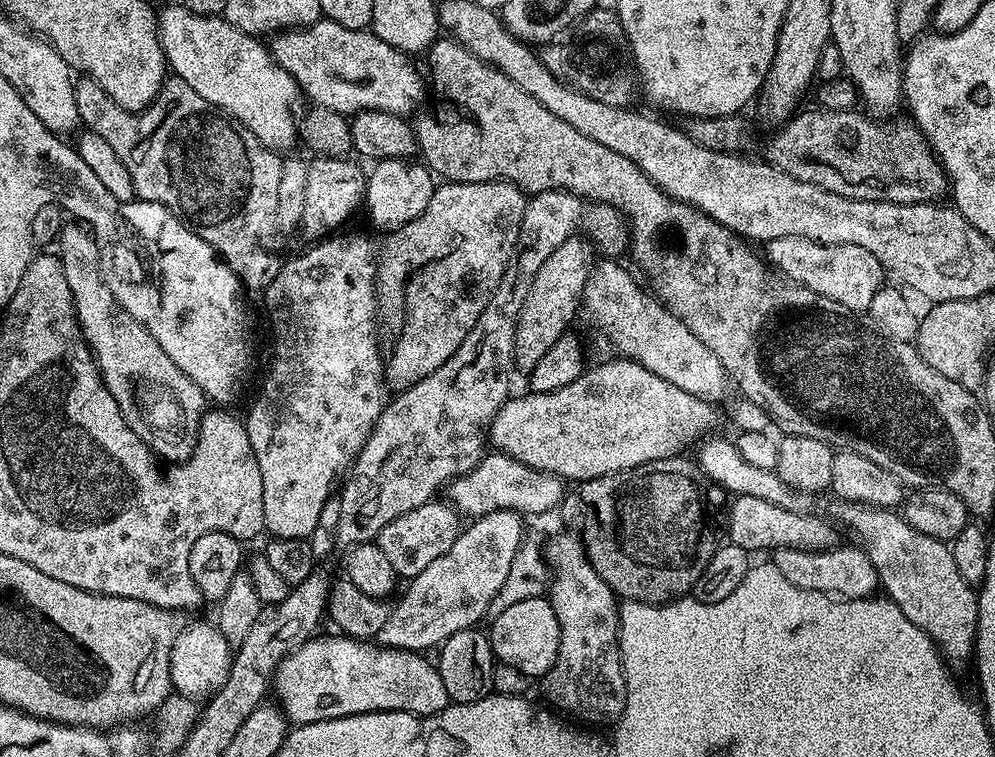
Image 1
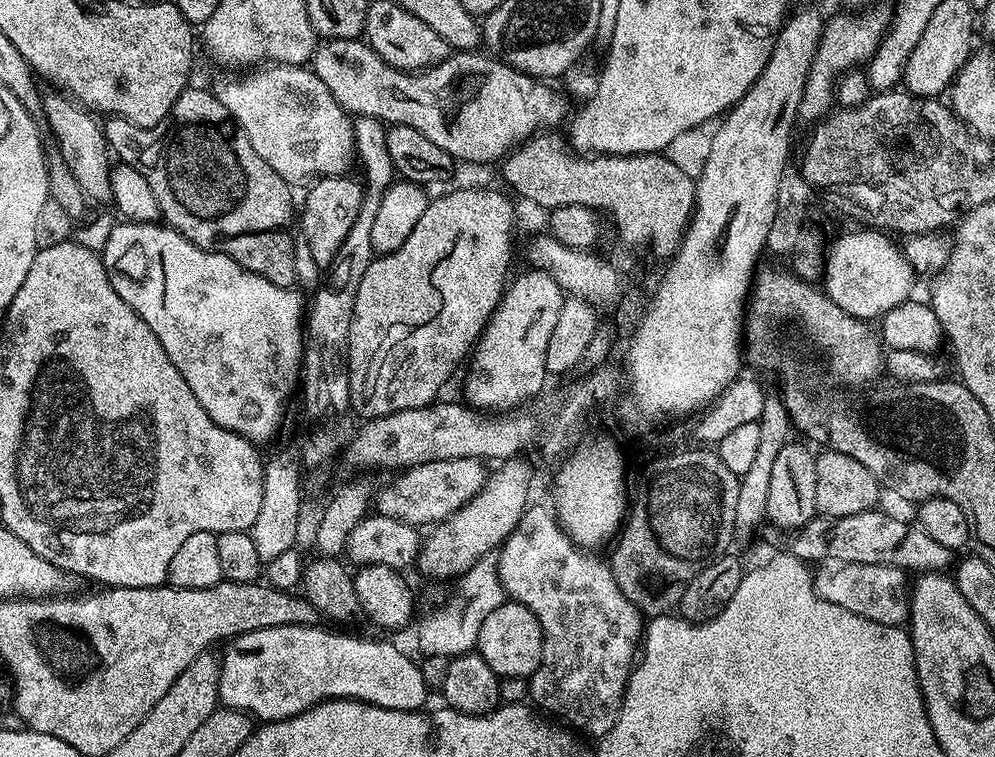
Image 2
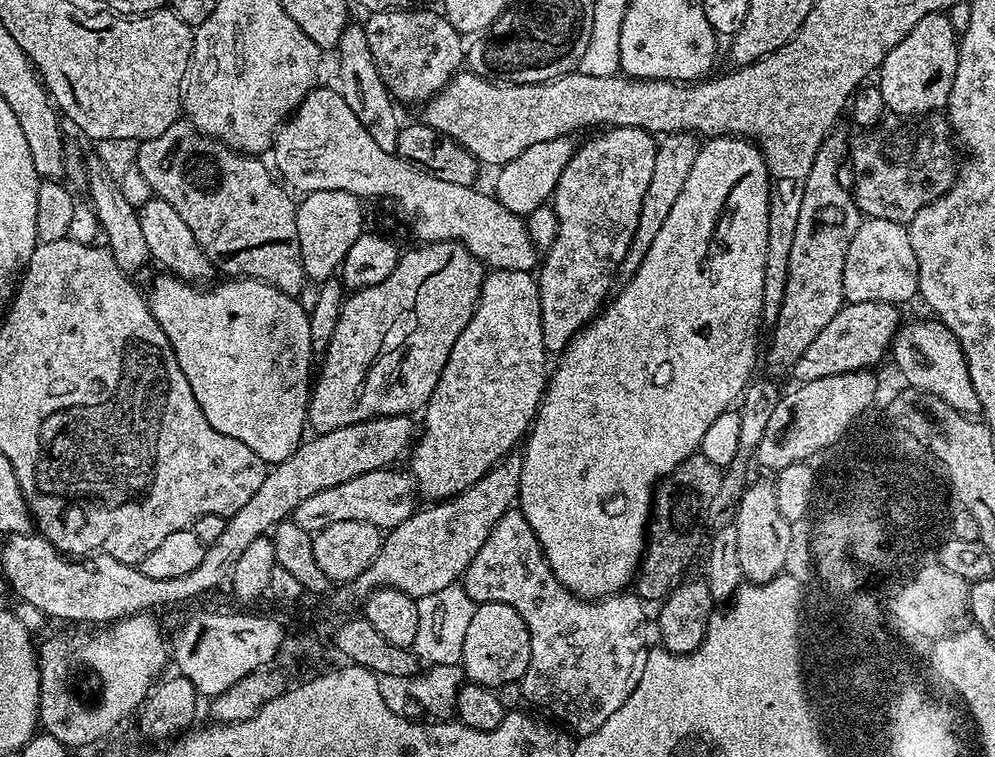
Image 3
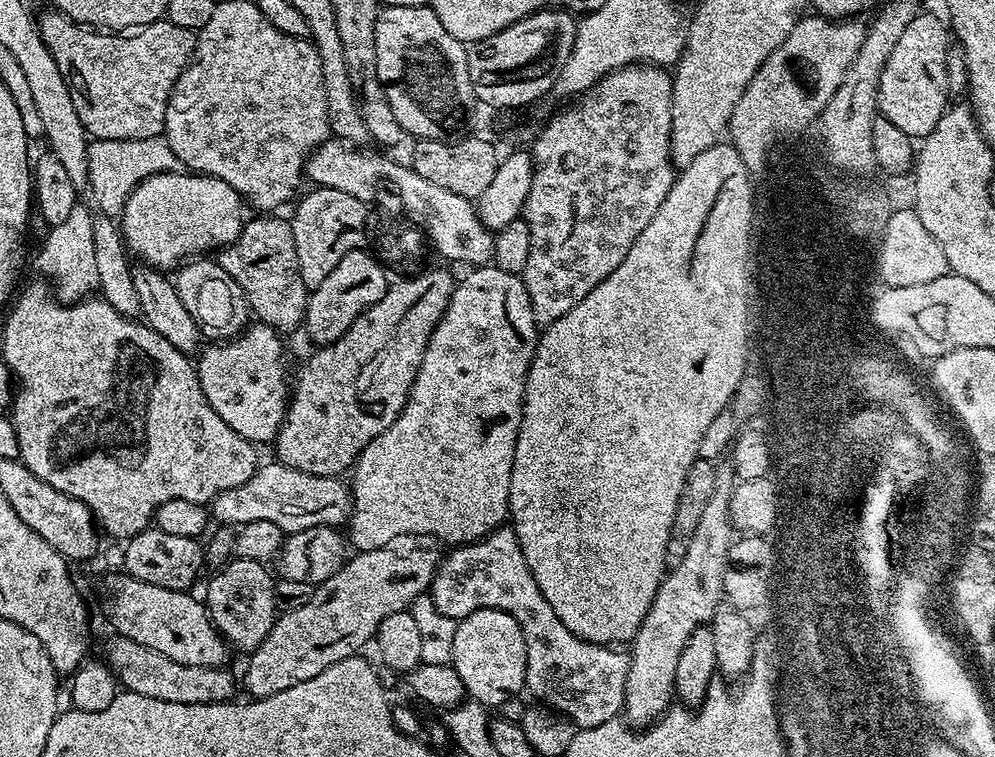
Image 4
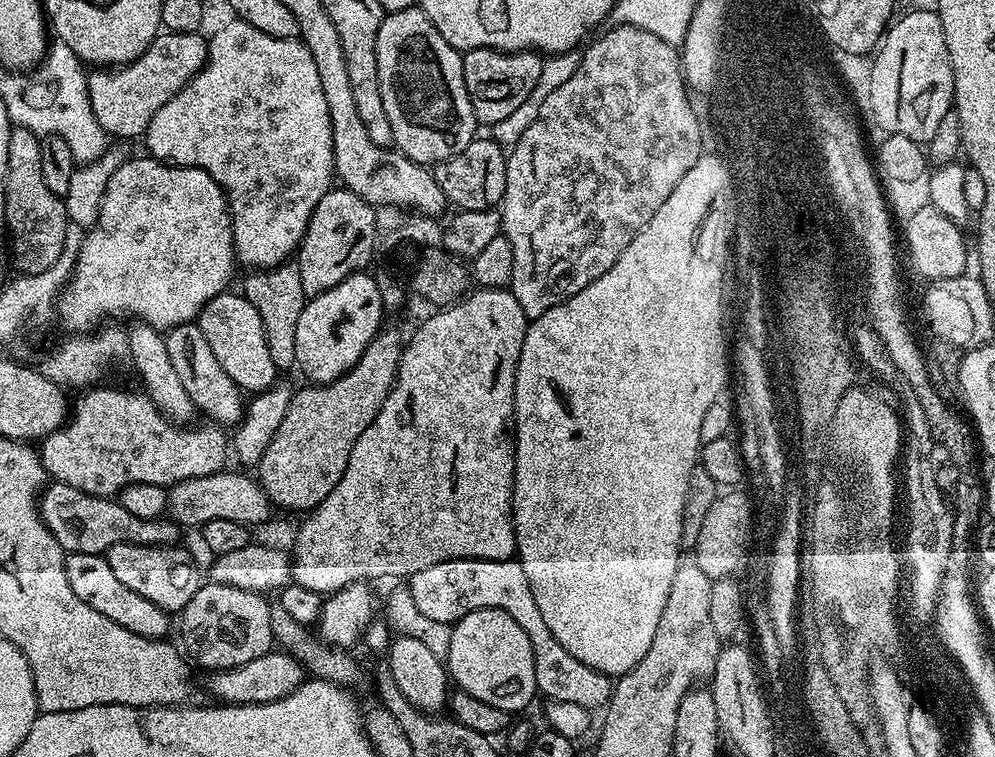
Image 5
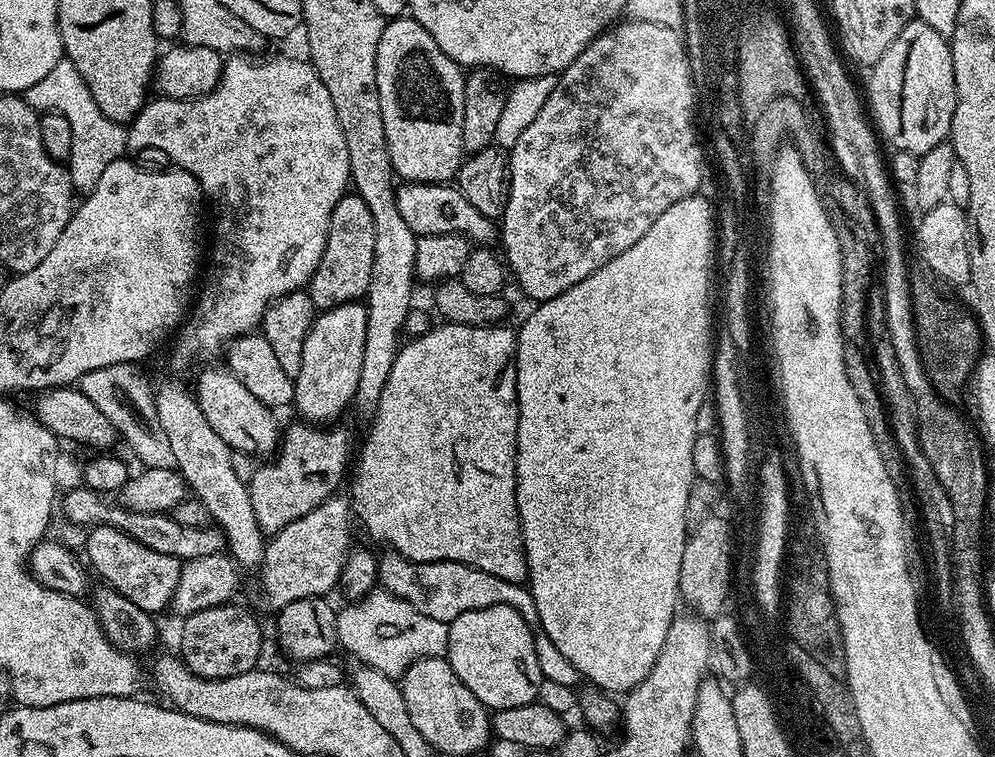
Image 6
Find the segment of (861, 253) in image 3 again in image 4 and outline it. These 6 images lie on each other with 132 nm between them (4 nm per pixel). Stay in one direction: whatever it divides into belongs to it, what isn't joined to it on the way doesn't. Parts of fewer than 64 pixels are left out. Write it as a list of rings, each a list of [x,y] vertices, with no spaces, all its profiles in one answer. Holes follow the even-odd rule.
[[[913,209],[899,210],[893,217],[885,221],[883,232],[878,237],[878,244],[880,244],[880,253],[876,256],[874,272],[883,285],[890,287],[916,286],[919,283],[933,282],[934,279],[942,278],[950,272],[946,256],[942,254],[942,246],[938,246],[938,242],[934,242],[930,230],[926,230],[926,226],[922,226],[918,214]]]

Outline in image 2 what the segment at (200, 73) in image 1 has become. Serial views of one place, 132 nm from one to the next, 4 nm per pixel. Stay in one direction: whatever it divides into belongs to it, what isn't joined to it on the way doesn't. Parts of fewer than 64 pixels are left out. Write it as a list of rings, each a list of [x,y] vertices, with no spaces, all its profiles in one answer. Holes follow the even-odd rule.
[[[268,64],[253,67],[243,74],[224,75],[228,76],[222,77],[216,85],[211,85],[212,95],[218,98],[218,102],[222,102],[222,106],[226,106],[228,115],[236,119],[236,124],[242,126],[242,130],[246,130],[246,138],[250,138],[250,146],[254,146],[258,158],[262,158],[262,162],[266,162],[266,166],[270,166],[270,170],[274,170],[274,174],[278,174],[289,186],[297,186],[296,184],[308,186],[317,180],[323,180],[326,176],[343,176],[353,171],[351,168],[354,168],[356,160],[356,143],[352,129],[353,117],[344,111],[342,105],[334,98],[334,94],[330,94],[330,90],[326,90],[326,82],[322,82],[322,78],[318,78],[311,67],[298,64]]]

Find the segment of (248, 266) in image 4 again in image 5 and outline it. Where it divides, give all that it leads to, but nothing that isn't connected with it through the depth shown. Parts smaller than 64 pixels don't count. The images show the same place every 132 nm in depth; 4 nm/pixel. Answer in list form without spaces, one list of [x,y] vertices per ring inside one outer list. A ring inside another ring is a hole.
[[[285,262],[277,268],[249,271],[247,275],[242,294],[262,318],[262,326],[266,330],[266,346],[270,346],[270,358],[274,358],[277,370],[291,369],[296,362],[294,342],[298,339],[294,333],[298,330],[298,317],[306,303],[298,266],[295,262]]]

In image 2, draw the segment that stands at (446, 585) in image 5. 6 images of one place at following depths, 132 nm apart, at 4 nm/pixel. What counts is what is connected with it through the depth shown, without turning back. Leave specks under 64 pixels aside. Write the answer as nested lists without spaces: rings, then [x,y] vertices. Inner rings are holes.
[[[532,506],[525,511],[520,525],[500,545],[496,569],[505,597],[526,606],[526,610],[538,618],[538,626],[542,626],[542,662],[530,677],[531,703],[541,713],[549,717],[557,716],[552,718],[565,720],[560,721],[565,725],[573,724],[568,726],[577,733],[585,732],[580,734],[599,738],[612,729],[620,713],[624,692],[628,689],[628,676],[632,673],[642,644],[646,620],[632,605],[630,598],[618,590],[618,582],[614,582],[614,574],[607,563],[603,559],[595,560],[592,556],[595,555],[579,548],[564,533],[551,507]]]

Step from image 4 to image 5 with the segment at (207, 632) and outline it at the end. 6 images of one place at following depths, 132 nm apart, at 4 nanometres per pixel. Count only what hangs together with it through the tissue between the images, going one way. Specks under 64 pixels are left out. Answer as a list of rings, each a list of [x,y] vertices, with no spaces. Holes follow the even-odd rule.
[[[69,552],[65,555],[66,578],[70,578],[70,587],[86,606],[98,610],[98,614],[106,614],[110,622],[118,622],[118,626],[126,626],[134,634],[142,634],[151,640],[167,637],[169,613],[163,612],[150,598],[142,598],[135,590],[130,590],[118,579],[114,570],[110,570],[110,562],[104,554],[78,554]]]

